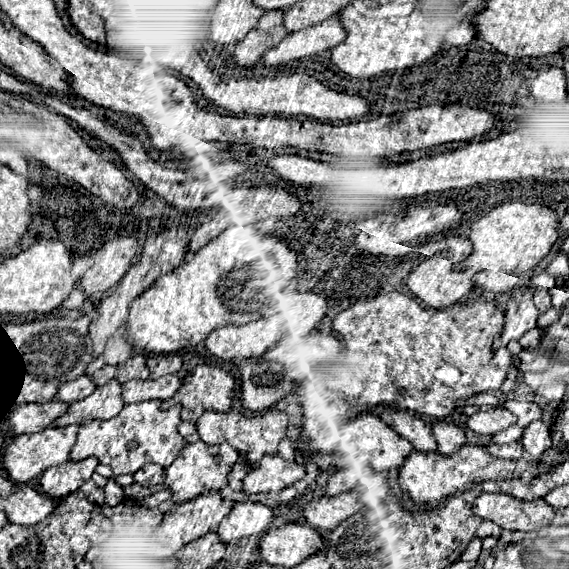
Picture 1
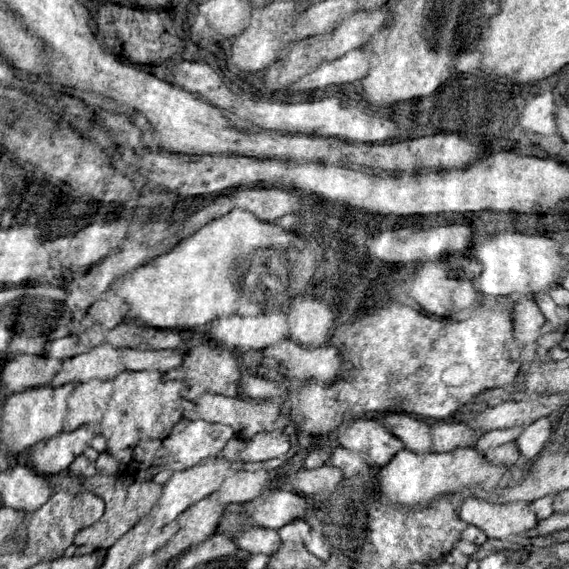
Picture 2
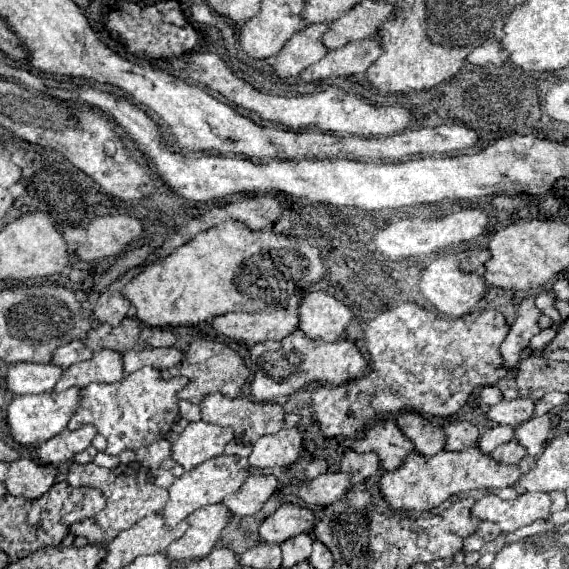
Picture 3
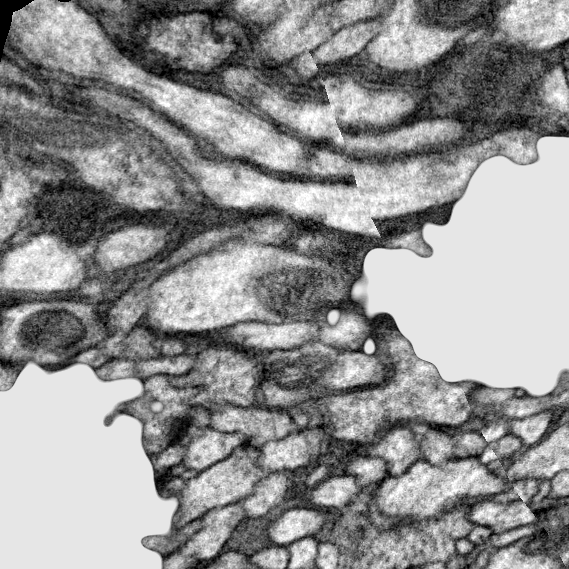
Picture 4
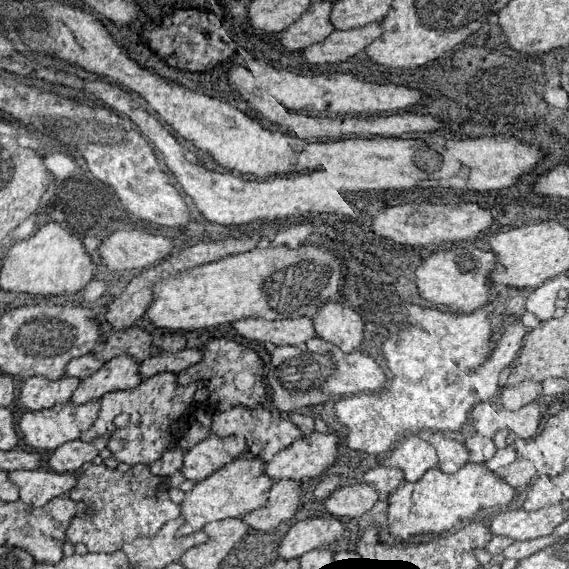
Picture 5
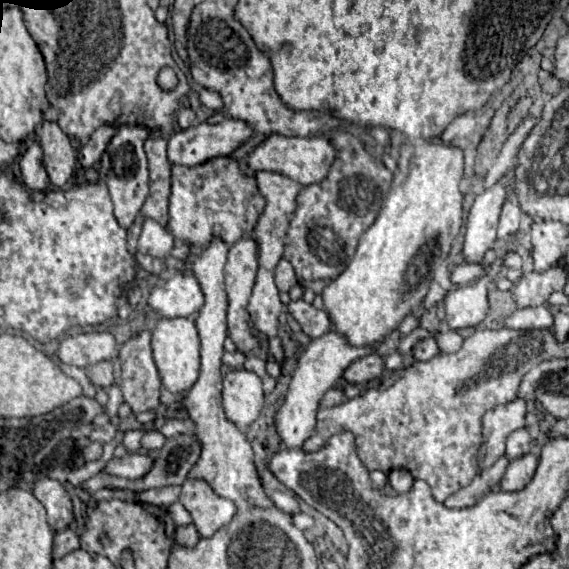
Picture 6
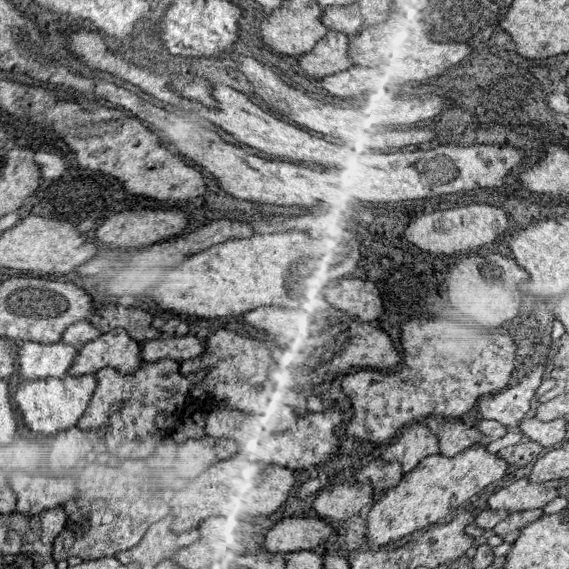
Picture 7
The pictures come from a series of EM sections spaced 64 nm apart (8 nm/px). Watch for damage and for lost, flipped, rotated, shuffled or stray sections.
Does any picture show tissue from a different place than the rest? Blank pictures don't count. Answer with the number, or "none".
6

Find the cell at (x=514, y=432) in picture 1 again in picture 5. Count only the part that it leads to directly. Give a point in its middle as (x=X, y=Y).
(x=504, y=457)

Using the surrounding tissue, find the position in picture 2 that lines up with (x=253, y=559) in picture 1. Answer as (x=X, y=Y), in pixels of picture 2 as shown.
(x=241, y=522)

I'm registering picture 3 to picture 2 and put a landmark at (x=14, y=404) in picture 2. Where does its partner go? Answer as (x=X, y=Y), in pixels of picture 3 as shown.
(x=12, y=409)

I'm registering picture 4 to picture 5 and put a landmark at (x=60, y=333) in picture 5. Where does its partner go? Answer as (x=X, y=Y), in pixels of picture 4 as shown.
(x=70, y=324)

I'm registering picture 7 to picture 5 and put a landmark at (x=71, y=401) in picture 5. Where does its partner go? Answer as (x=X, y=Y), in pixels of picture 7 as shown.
(x=63, y=374)

